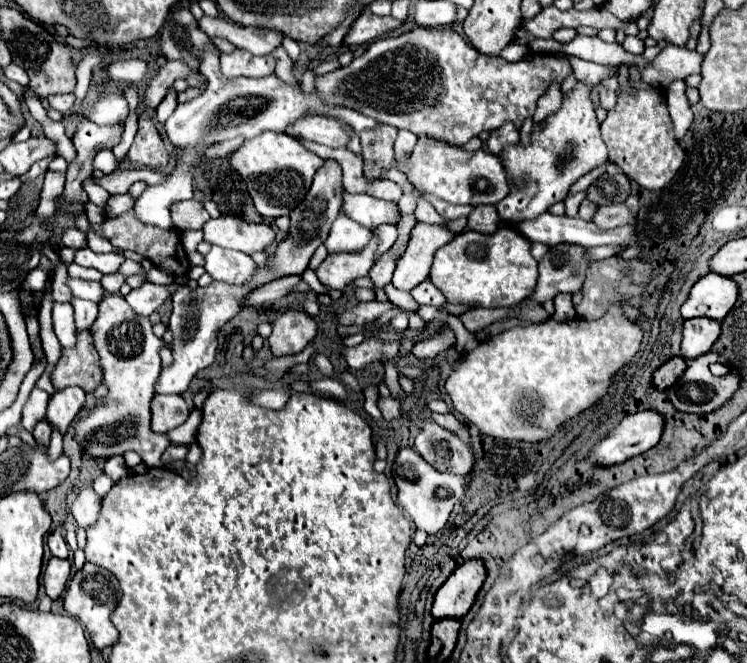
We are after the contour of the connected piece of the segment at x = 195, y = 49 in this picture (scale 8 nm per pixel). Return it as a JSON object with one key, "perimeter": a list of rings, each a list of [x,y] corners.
{"perimeter":[[[187,8],[173,10],[161,32],[161,52],[167,60],[189,62],[189,66],[199,68],[201,50],[209,50],[213,44],[205,32],[199,30],[197,20]]]}

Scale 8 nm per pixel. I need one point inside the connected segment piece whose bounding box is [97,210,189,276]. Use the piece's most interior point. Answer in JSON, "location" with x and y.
{"location":[163,247]}

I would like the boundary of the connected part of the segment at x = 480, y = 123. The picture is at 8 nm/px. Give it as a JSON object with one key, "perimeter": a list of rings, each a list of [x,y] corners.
{"perimeter":[[[413,28],[411,32],[375,40],[361,58],[355,58],[349,66],[315,78],[315,90],[331,106],[351,106],[381,124],[411,130],[421,136],[435,136],[455,146],[467,144],[483,130],[491,132],[505,122],[513,122],[521,128],[527,116],[535,114],[537,100],[547,92],[553,82],[563,82],[571,74],[571,64],[565,56],[529,52],[523,60],[507,62],[501,56],[485,56],[453,28]]]}

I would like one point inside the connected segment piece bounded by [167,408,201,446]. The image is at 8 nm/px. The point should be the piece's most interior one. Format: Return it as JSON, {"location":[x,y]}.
{"location":[185,434]}

